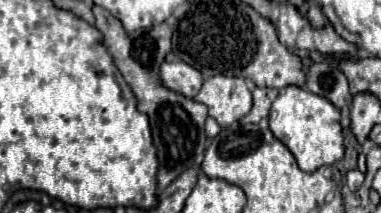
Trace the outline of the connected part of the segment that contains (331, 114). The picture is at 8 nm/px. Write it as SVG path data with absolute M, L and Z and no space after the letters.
M286 86L278 94L278 98L274 100L274 104L270 108L270 130L272 130L274 138L280 140L294 154L298 168L304 172L314 172L326 164L336 164L344 156L344 136L342 136L342 128L340 128L340 112L328 100L322 100L322 96L314 96L312 92L308 92L304 88Z

